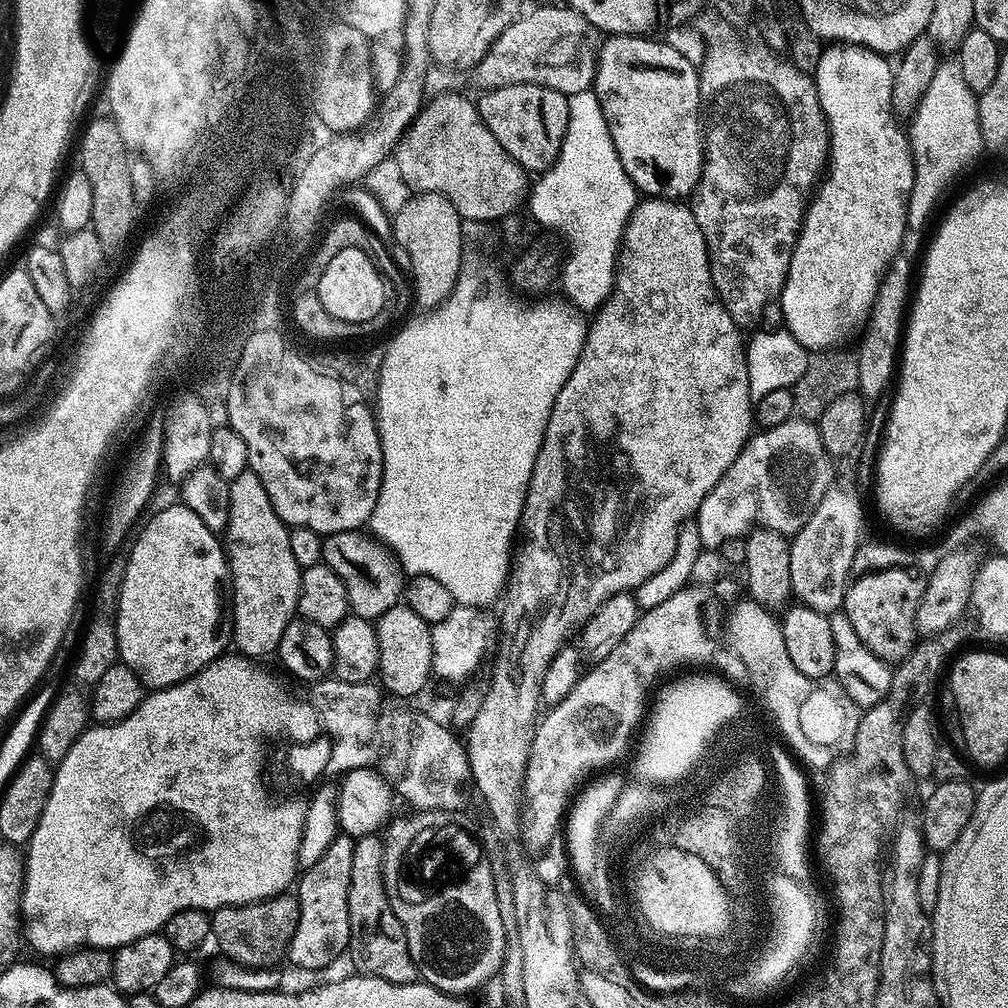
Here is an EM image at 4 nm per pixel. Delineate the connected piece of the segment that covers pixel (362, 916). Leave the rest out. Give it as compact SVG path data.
M379 835L362 836L356 840L354 859L350 869L350 894L348 895L348 913L350 914L350 942L347 955L352 956L352 964L357 973L386 978L386 982L395 984L410 984L417 979L418 973L414 958L410 958L410 946L406 946L406 934L402 930L402 922L394 914L388 901L384 885L384 849L385 841L380 841Z

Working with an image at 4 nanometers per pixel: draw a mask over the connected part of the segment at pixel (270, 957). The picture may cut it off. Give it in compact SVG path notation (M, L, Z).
M281 894L278 896L273 896L271 900L257 900L254 904L227 904L224 908L218 908L215 909L211 913L212 917L212 934L211 939L214 941L216 940L216 944L218 947L221 948L222 951L225 952L227 959L231 961L231 963L234 964L243 964L246 968L271 968L273 965L275 965L277 962L276 959L283 957L285 955L285 952L288 948L289 941L292 940L292 935L294 934L294 930L296 929L296 926L298 924L298 914L300 913L300 903L296 901L295 895L292 894Z

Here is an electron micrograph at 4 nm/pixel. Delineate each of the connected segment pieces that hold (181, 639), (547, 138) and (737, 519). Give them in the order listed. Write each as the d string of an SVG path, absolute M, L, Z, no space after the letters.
M172 502L167 506L161 507L159 510L161 512L154 513L145 522L144 529L140 532L140 537L133 542L132 549L126 552L128 565L125 568L125 578L122 579L121 592L120 597L117 598L117 610L115 614L116 651L119 659L138 677L140 683L148 690L169 688L186 678L190 678L196 672L201 672L211 660L217 659L227 649L224 647L229 647L232 635L228 557L224 551L221 537L217 533L212 532L210 526L203 524L202 518L198 518L198 514L194 514L194 510L190 510L183 502Z
M506 84L479 94L478 107L482 122L514 162L529 173L539 174L556 160L568 125L569 97L537 84Z
M793 418L782 422L782 426L757 431L744 445L738 458L734 458L726 474L722 474L714 490L706 494L702 506L696 511L694 519L698 526L699 547L704 550L707 548L719 550L727 540L743 537L757 524L765 528L773 528L785 538L791 537L807 522L808 515L818 506L828 485L833 483L831 463L833 464L833 461L822 446L820 429L813 421L811 424L808 420Z

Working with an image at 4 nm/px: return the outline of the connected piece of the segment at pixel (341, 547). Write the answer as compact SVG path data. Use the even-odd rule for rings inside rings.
M367 531L335 532L325 536L322 554L322 563L330 570L334 570L342 586L346 586L346 598L351 615L375 622L382 614L386 614L386 610L401 603L401 571L392 553L383 545L377 544Z

